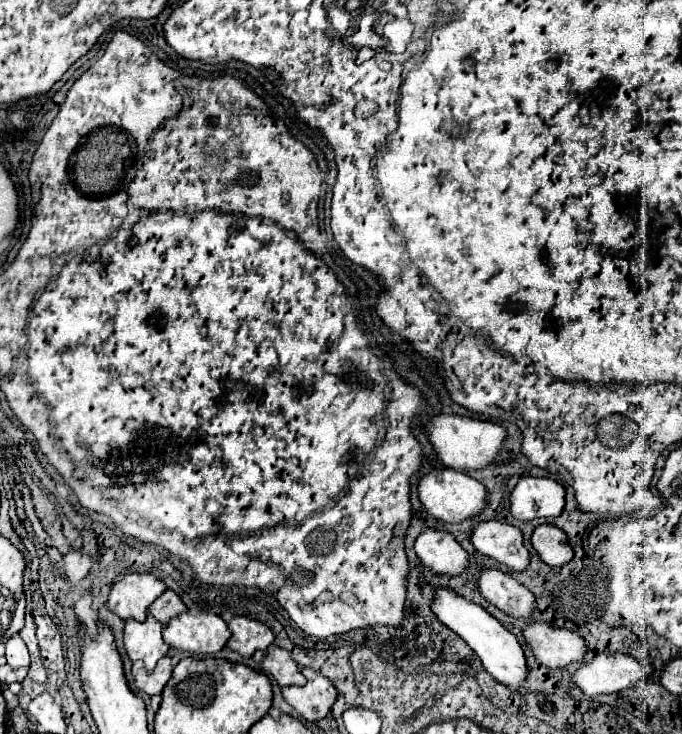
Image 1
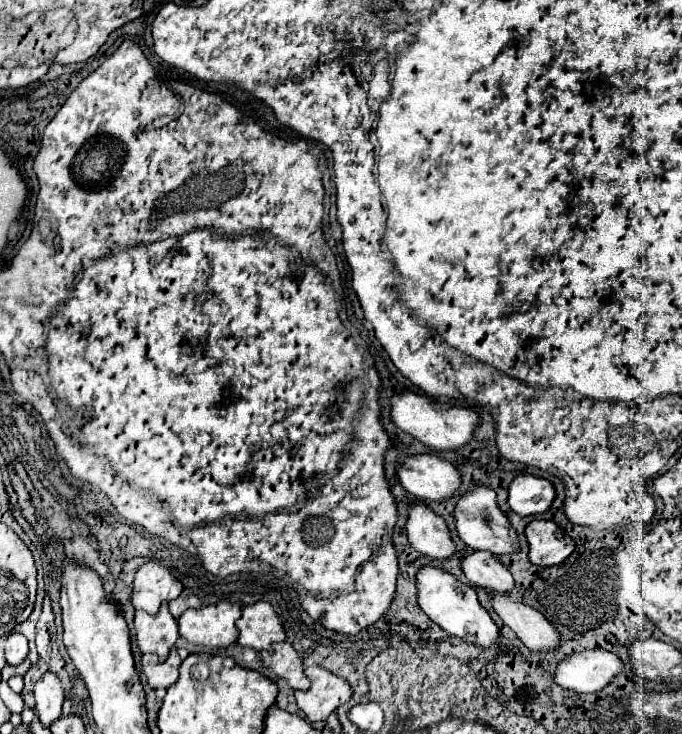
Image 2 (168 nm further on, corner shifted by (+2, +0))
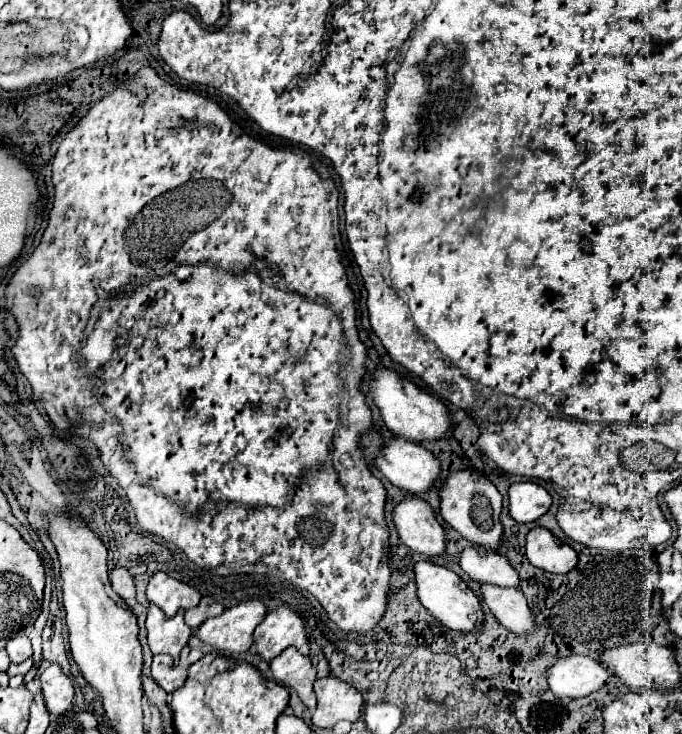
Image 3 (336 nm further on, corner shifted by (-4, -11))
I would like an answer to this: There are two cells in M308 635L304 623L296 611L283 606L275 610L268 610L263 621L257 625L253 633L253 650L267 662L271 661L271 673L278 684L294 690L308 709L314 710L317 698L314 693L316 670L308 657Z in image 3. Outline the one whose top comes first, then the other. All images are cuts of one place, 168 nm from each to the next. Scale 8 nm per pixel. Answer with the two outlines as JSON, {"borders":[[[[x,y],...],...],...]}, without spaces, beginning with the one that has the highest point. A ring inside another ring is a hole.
{"borders":[[[[283,606],[268,610],[253,633],[253,650],[267,662],[281,655],[287,647],[295,647],[308,656],[308,635],[296,611]]],[[[287,647],[281,655],[271,660],[271,673],[278,684],[294,690],[308,709],[316,709],[316,670],[308,656],[299,653],[295,647]]]]}

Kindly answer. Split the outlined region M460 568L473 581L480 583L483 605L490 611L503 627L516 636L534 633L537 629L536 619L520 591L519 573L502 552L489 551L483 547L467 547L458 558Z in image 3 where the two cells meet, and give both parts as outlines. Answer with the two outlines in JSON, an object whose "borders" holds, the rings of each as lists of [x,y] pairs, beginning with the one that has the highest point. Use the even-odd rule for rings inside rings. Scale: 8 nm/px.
{"borders":[[[[471,546],[463,550],[458,562],[460,568],[477,583],[520,589],[519,573],[502,552]]],[[[481,584],[483,605],[516,636],[534,633],[536,619],[520,589]]]]}

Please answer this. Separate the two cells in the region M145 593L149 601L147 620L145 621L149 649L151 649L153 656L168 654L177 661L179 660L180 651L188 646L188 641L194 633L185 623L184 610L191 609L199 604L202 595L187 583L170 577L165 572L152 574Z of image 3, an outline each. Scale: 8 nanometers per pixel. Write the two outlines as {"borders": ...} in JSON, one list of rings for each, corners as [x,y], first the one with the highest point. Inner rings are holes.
{"borders":[[[[165,572],[152,574],[145,593],[149,604],[159,607],[168,618],[174,617],[179,609],[195,607],[202,596],[195,588]]],[[[149,604],[146,618],[148,646],[153,656],[168,654],[179,660],[180,651],[188,646],[194,633],[185,623],[184,610],[179,609],[174,617],[168,618],[159,607]]]]}

